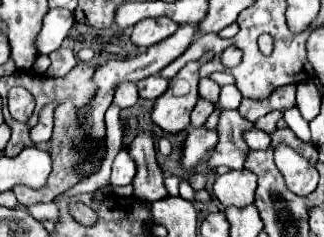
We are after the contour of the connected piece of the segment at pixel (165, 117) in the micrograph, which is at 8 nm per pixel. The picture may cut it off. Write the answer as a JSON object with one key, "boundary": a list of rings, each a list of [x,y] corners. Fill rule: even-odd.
{"boundary":[[[201,60],[185,64],[183,70],[169,80],[169,88],[155,100],[151,118],[165,132],[175,134],[189,128],[189,114],[199,98],[197,84],[201,64]]]}

